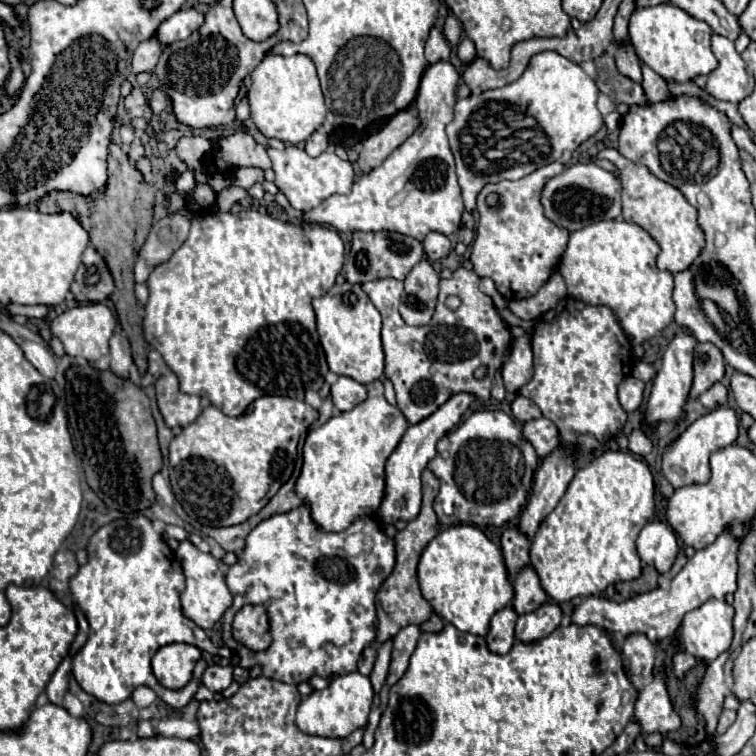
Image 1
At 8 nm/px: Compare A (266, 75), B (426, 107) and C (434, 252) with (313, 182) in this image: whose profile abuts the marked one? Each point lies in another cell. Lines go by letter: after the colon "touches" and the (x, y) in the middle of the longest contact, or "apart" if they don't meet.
A: touches (294, 144)
B: touches (329, 197)
C: apart

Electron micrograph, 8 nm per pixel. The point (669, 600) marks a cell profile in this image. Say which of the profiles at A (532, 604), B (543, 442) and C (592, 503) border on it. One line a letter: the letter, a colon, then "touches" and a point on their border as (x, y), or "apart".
A: apart
B: apart
C: touches (591, 594)

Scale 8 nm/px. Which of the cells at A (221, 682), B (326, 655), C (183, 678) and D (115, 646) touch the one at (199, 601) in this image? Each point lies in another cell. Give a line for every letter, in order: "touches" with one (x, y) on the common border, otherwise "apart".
A: apart
B: touches (232, 597)
C: apart
D: touches (182, 592)

